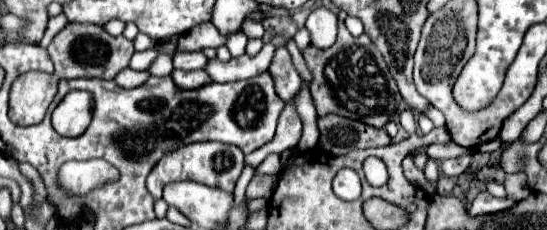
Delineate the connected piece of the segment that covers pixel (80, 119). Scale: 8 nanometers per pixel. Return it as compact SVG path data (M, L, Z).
M70 91L52 113L52 126L61 136L82 135L92 119L92 97L86 91Z

